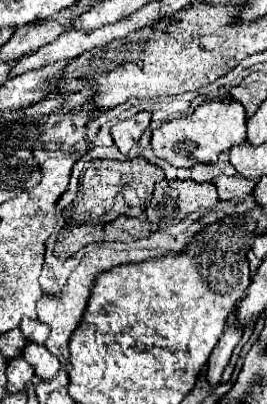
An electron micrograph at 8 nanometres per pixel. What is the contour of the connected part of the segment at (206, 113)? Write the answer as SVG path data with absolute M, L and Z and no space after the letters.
M206 101L192 115L162 123L152 133L152 149L156 157L166 159L174 167L192 167L196 163L214 163L222 151L246 141L246 113L238 101Z

